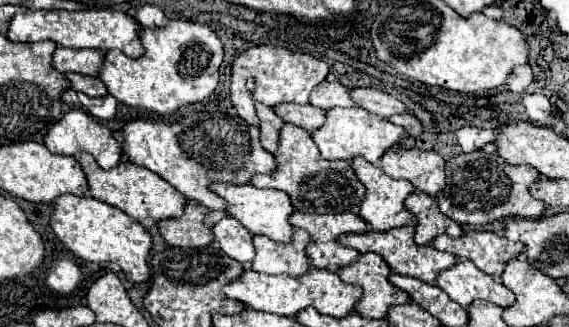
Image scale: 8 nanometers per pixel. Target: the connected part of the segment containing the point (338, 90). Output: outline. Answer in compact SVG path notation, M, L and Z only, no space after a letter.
M324 81L322 85L318 85L310 95L310 103L320 109L332 109L336 105L354 107L354 99L350 97L350 89L338 81L332 81L332 83Z

